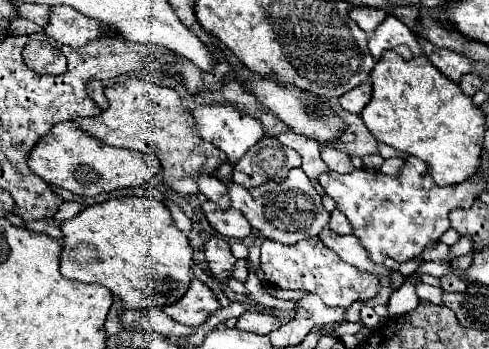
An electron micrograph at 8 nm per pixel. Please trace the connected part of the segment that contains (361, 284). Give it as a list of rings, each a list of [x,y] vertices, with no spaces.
[[[318,237],[300,241],[296,245],[282,245],[278,241],[264,239],[260,263],[262,263],[262,271],[266,275],[266,281],[272,283],[274,287],[316,293],[328,307],[348,309],[354,301],[372,299],[378,293],[378,289],[372,289],[372,279],[370,281],[350,281],[350,265],[342,263],[342,259],[334,251],[326,249]]]

